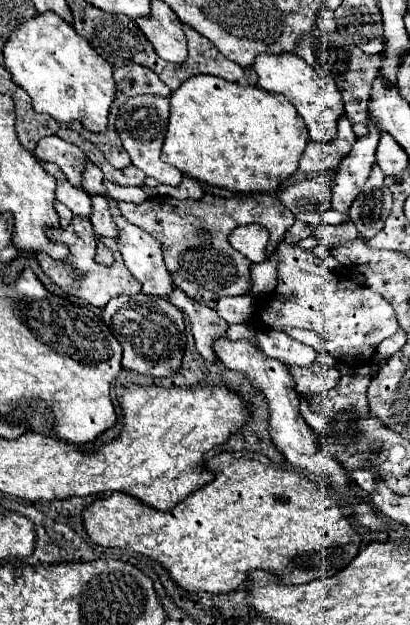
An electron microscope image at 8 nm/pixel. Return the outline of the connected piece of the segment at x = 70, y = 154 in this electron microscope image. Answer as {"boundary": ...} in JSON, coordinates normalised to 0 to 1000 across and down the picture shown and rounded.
{"boundary":[[[115,218],[90,230],[85,250],[105,259],[134,259],[154,272],[173,298],[198,301],[207,259],[217,259],[217,253],[202,246],[202,240],[193,240],[193,234],[159,227],[144,218]]]}

